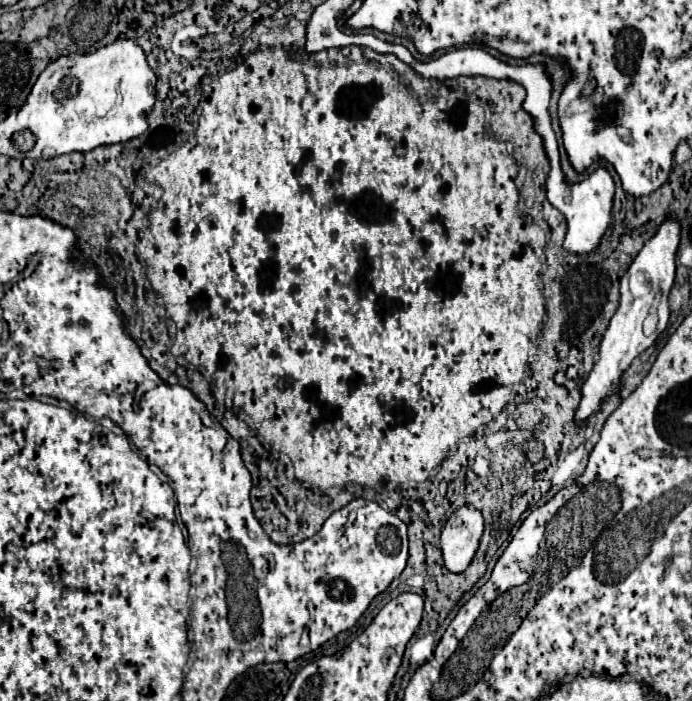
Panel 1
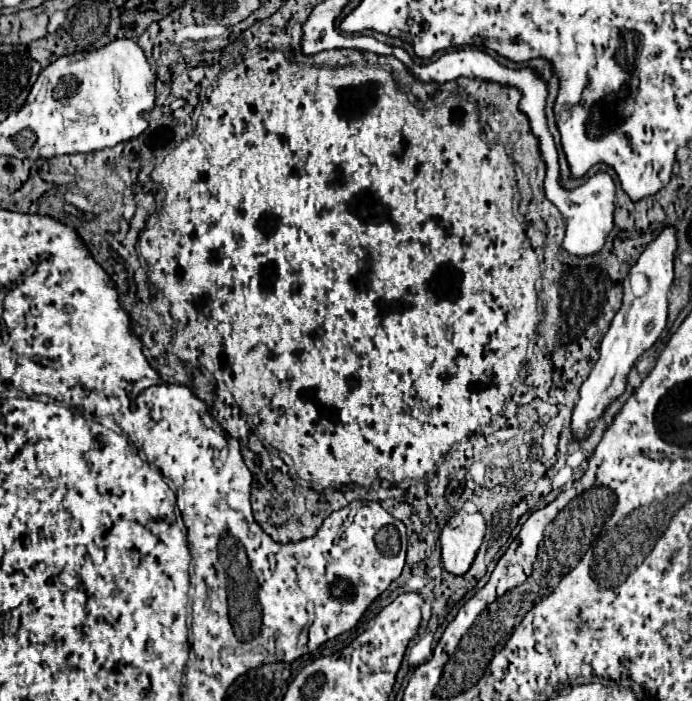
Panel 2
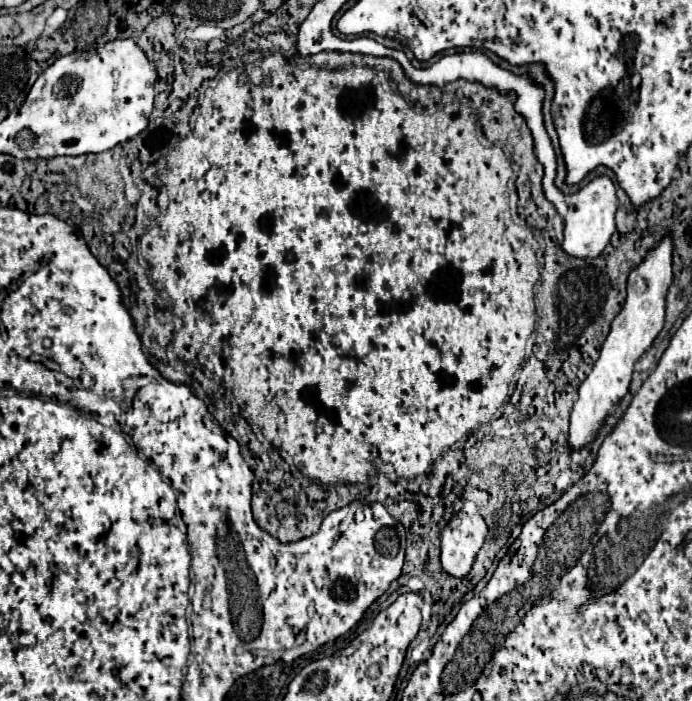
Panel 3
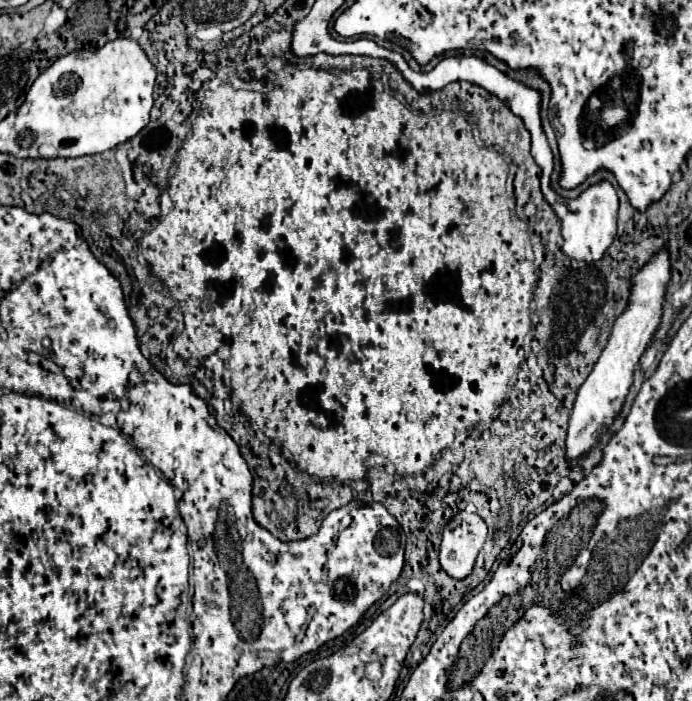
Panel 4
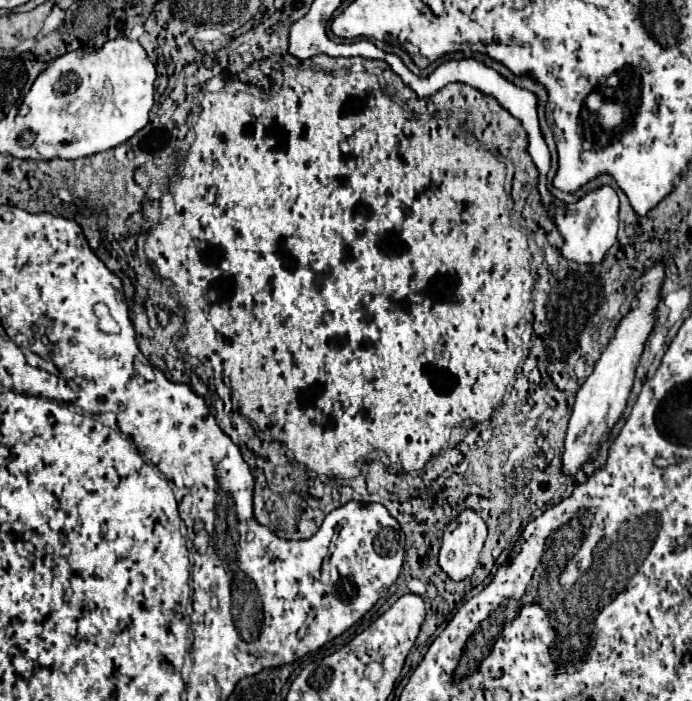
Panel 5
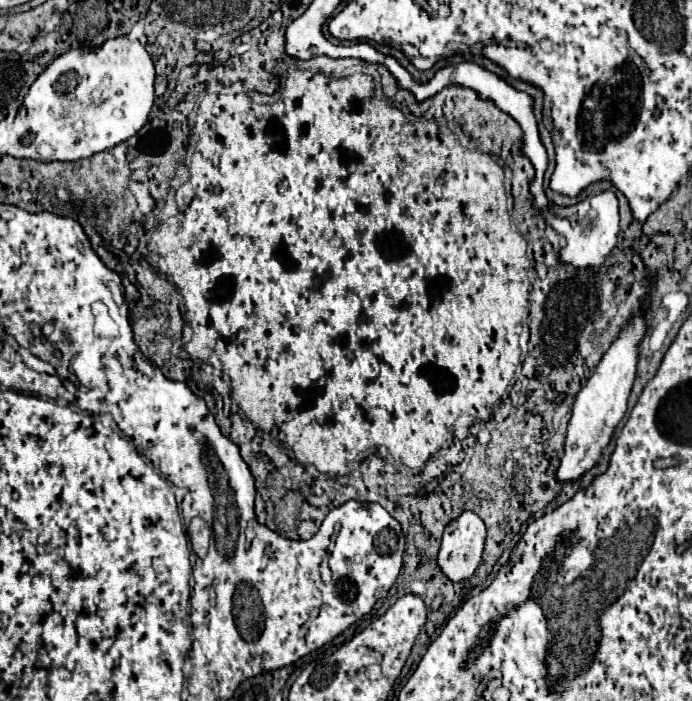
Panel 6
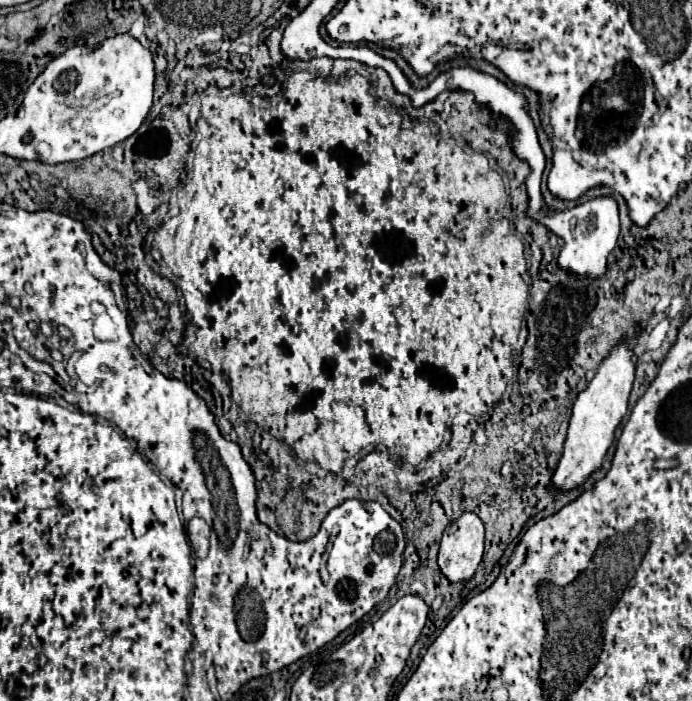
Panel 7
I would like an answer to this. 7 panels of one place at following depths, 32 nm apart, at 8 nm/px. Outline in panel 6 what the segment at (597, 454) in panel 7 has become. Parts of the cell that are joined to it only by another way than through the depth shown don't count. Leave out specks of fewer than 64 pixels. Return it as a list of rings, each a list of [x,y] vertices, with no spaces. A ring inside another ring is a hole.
[[[636,314],[628,326],[620,332],[618,340],[608,348],[608,352],[602,356],[600,364],[596,366],[596,372],[586,382],[586,386],[578,392],[572,418],[568,424],[568,436],[564,444],[564,456],[560,460],[560,468],[556,472],[556,480],[566,482],[578,482],[588,470],[592,470],[600,458],[604,448],[610,444],[614,428],[626,414],[628,396],[632,390],[632,382],[636,376],[636,362],[638,362],[638,344],[646,334],[646,318],[642,314]]]

